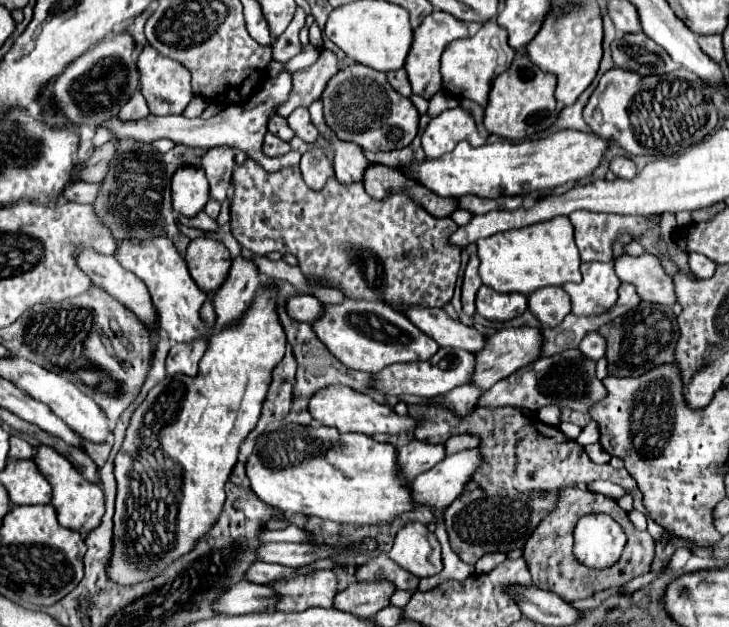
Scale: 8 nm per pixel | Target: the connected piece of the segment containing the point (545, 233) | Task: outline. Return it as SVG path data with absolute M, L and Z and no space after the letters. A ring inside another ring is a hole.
M554 217L550 221L542 221L522 229L510 229L504 233L496 233L492 237L478 241L478 257L480 257L480 277L482 283L492 287L498 293L524 293L546 287L546 285L564 285L568 281L580 281L580 253L574 243L574 229L568 217Z

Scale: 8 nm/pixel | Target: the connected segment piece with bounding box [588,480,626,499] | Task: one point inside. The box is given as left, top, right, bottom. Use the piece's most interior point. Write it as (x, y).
(607, 488)

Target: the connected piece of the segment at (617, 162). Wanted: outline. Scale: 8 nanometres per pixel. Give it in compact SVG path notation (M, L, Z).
M614 157L614 159L610 161L610 171L612 171L616 177L620 177L620 179L634 179L634 175L636 175L636 165L634 165L634 161L628 159L628 157Z

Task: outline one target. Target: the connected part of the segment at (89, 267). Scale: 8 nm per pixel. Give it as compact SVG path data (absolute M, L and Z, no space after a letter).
M78 249L74 253L74 259L78 263L78 267L92 279L92 283L96 283L98 287L102 287L104 291L108 291L110 295L114 295L122 305L126 305L148 329L154 329L154 323L158 319L156 311L154 311L154 305L152 305L152 299L148 295L148 289L144 287L144 283L130 271L126 271L118 259L114 255L104 255L104 253L98 253L96 249Z

